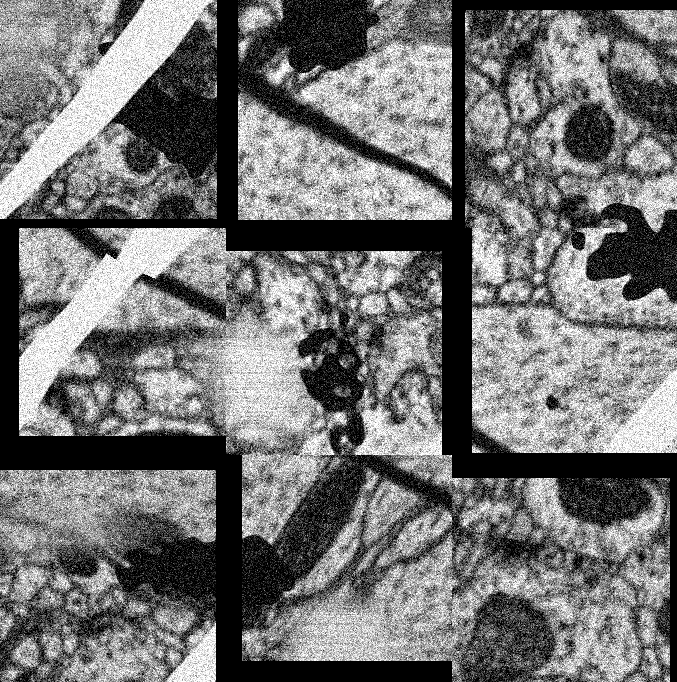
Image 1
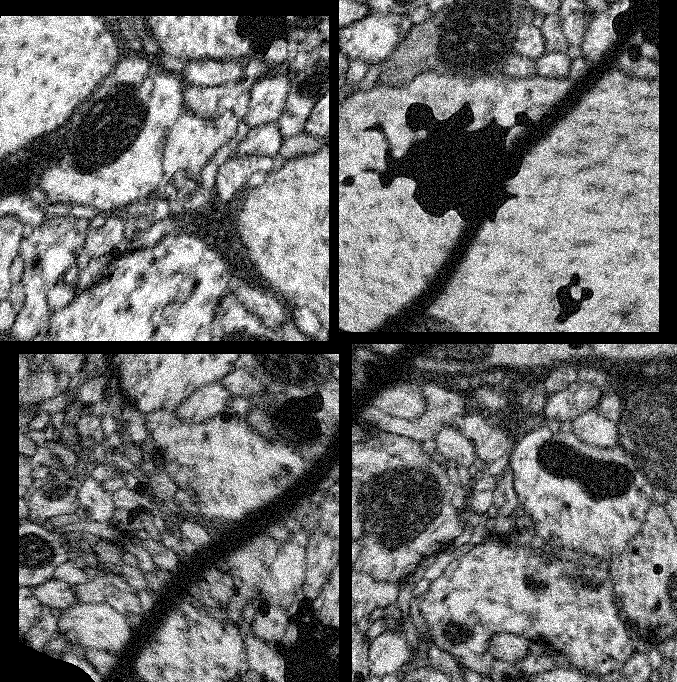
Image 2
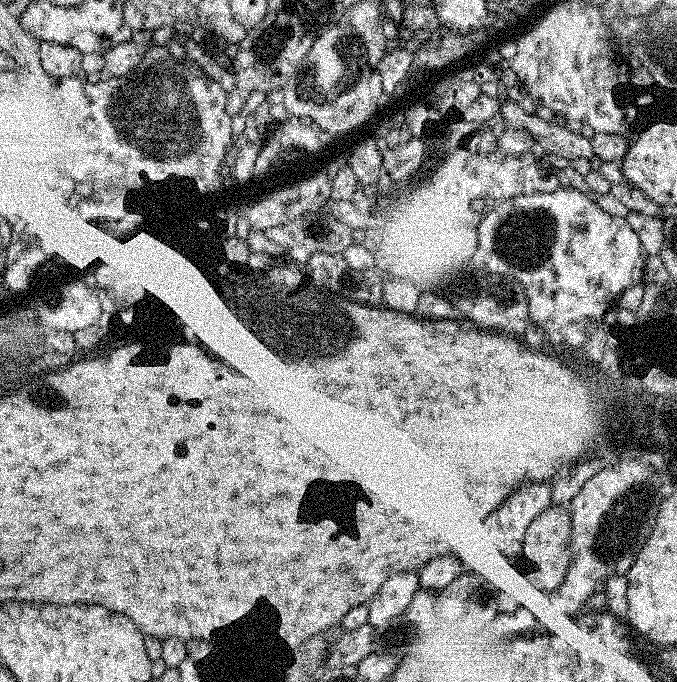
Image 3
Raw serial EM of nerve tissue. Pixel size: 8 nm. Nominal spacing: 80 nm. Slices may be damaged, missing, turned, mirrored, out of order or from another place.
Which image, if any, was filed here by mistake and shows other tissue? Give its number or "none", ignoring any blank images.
none

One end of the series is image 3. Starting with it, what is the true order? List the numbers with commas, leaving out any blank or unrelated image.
3, 1, 2

